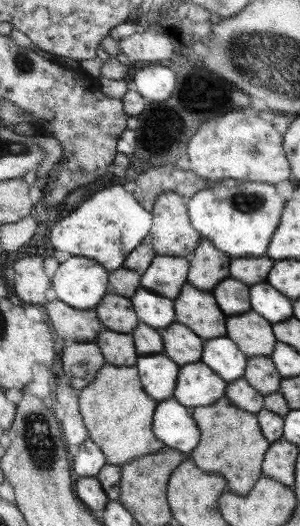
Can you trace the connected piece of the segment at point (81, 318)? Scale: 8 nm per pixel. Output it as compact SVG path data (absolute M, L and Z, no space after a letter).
M59 299L45 307L57 334L75 340L75 343L95 343L99 333L105 329L95 309L77 310Z

